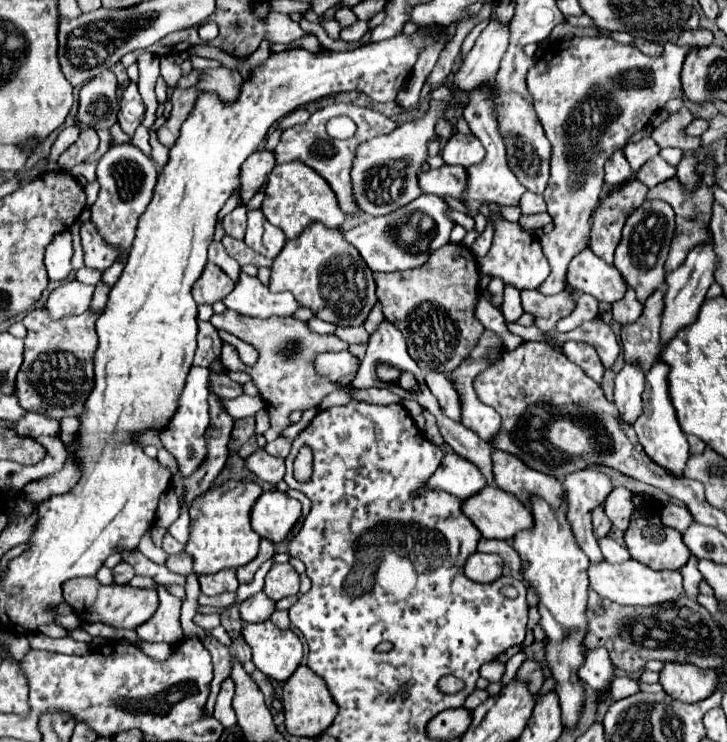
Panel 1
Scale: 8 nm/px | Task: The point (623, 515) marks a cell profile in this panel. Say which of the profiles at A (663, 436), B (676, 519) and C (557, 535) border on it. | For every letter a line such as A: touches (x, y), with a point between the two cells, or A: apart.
A: apart
B: apart
C: apart

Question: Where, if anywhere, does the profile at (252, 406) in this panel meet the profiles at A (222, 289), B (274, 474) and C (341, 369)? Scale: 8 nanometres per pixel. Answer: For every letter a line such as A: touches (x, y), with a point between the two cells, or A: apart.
A: apart
B: apart
C: apart

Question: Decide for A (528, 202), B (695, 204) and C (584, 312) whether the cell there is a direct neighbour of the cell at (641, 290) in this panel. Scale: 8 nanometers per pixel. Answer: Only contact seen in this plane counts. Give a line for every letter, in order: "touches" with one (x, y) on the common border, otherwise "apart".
A: apart
B: touches (674, 226)
C: apart

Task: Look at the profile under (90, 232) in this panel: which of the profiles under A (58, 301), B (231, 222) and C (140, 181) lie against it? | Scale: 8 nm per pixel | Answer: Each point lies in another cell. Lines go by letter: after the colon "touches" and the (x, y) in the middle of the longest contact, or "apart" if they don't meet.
A: apart
B: apart
C: touches (104, 238)

